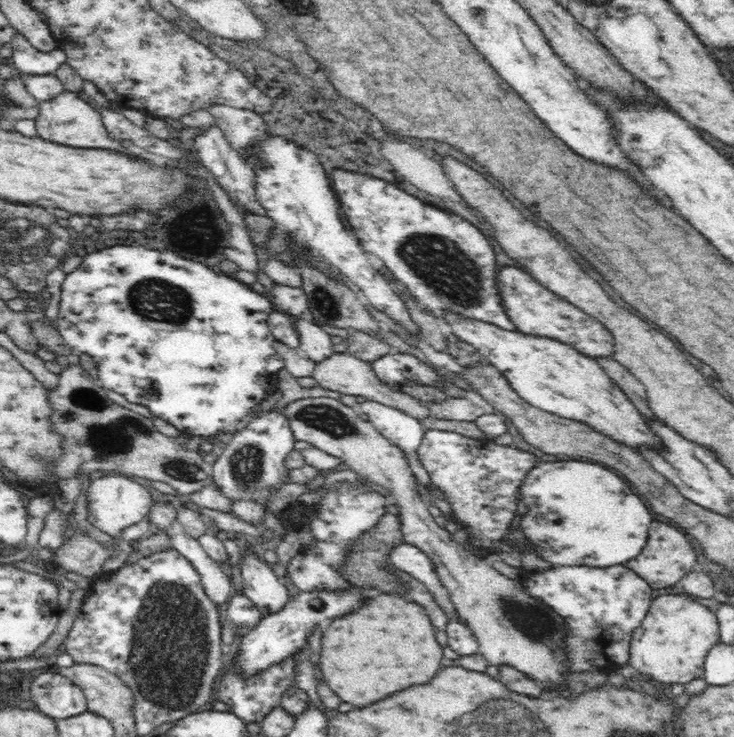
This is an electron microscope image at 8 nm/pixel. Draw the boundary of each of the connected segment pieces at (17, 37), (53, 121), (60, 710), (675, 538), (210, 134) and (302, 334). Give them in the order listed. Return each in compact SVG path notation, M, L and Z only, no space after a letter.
M14 30L12 36L12 60L18 72L24 74L54 74L62 64L68 62L68 56L52 56L48 58L46 54L40 56L34 46L26 42L26 36L20 30Z
M60 92L58 96L40 102L42 104L42 114L38 114L38 118L34 120L36 124L36 138L44 138L46 142L54 142L54 144L64 144L64 146L72 146L78 150L120 150L118 142L112 142L104 122L102 122L102 114L98 110L94 110L90 104L86 104L84 100L78 98L78 94L72 92Z
M46 672L36 678L30 692L32 700L36 702L36 710L56 720L78 716L90 710L84 690L70 678L56 672Z
M652 522L650 524L650 532L648 532L648 542L642 550L642 554L638 554L638 558L630 560L626 566L632 568L638 576L642 576L652 588L666 588L676 584L680 578L684 578L688 572L692 572L690 568L696 564L696 554L692 550L692 546L688 544L688 540L674 528L660 524L660 522Z
M216 124L204 128L202 132L196 134L196 138L194 138L194 150L198 152L200 164L206 166L206 168L214 174L216 182L228 192L228 196L232 198L232 202L234 202L240 210L248 210L248 212L252 212L252 214L266 216L264 208L262 208L262 206L258 204L258 200L256 200L256 192L254 192L254 190L256 190L256 178L254 178L252 168L250 168L248 162L242 158L242 154L230 146L230 142L226 140L224 132L222 132Z
M302 316L294 318L294 328L296 328L296 334L300 338L300 348L298 350L304 356L308 356L310 360L322 362L324 358L334 354L332 336L324 328L312 324L308 318L302 318Z

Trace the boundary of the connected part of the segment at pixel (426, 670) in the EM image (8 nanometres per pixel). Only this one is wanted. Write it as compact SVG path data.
M378 594L370 598L370 606L366 606L362 614L354 614L354 618L342 618L342 622L334 622L330 630L324 630L320 646L320 672L326 684L344 702L356 706L372 704L412 684L422 684L430 680L440 670L440 660L442 648L434 640L434 630L426 612L418 604L410 604L392 594Z

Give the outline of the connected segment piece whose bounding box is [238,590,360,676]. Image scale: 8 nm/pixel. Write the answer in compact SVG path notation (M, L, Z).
M348 590L302 592L296 598L292 598L280 612L262 618L258 622L258 626L254 630L250 630L250 634L246 634L240 642L240 648L238 648L240 668L246 674L256 676L256 674L264 672L266 668L272 668L274 664L280 664L282 660L290 658L294 652L298 652L306 644L306 640L312 634L312 628L316 624L320 624L324 628L328 622L332 622L332 618L346 614L360 604L360 598L350 596L350 592L348 594L346 592Z

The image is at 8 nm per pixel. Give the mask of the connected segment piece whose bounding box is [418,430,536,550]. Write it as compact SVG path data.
M428 430L418 446L418 456L432 482L444 490L458 520L468 524L476 534L478 546L484 544L492 546L494 550L510 548L506 542L502 542L502 536L508 538L514 534L506 524L516 510L514 496L518 486L522 488L526 474L530 474L530 470L536 466L534 456L522 450L488 444L488 440L466 438L462 434L444 430Z

